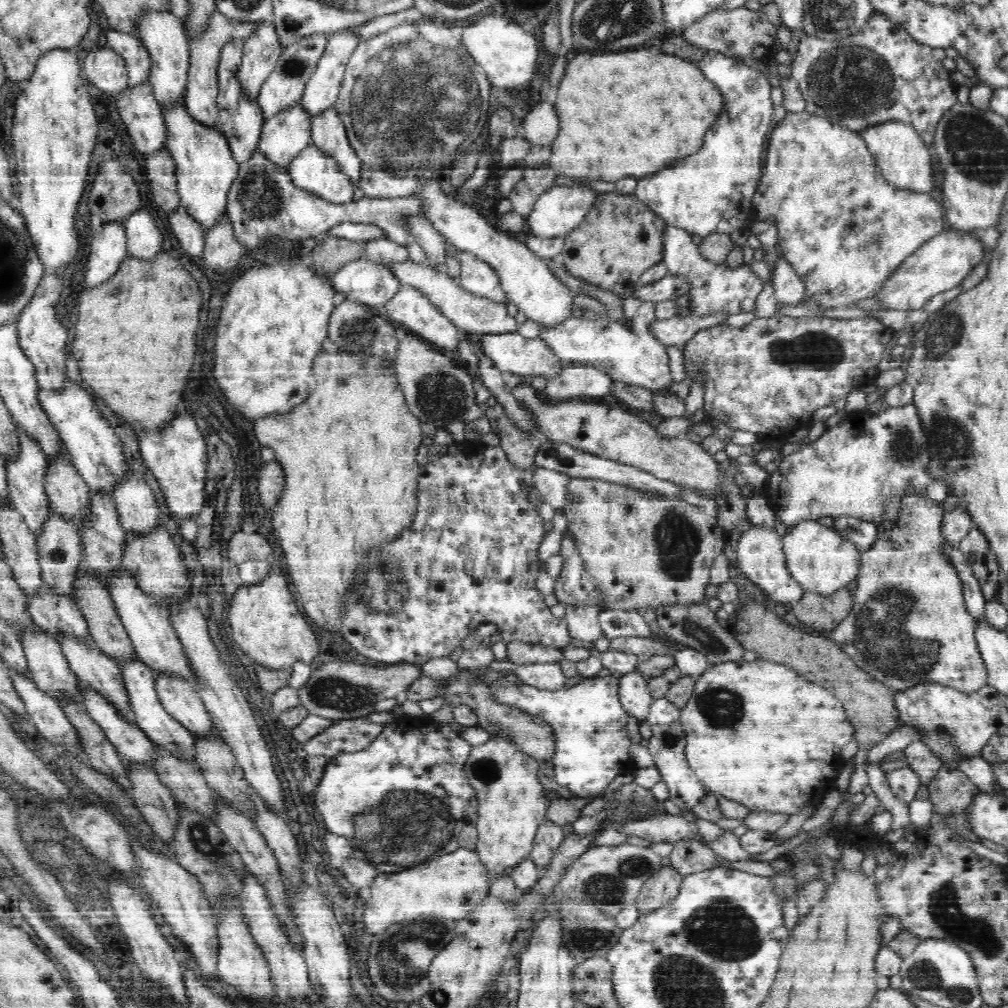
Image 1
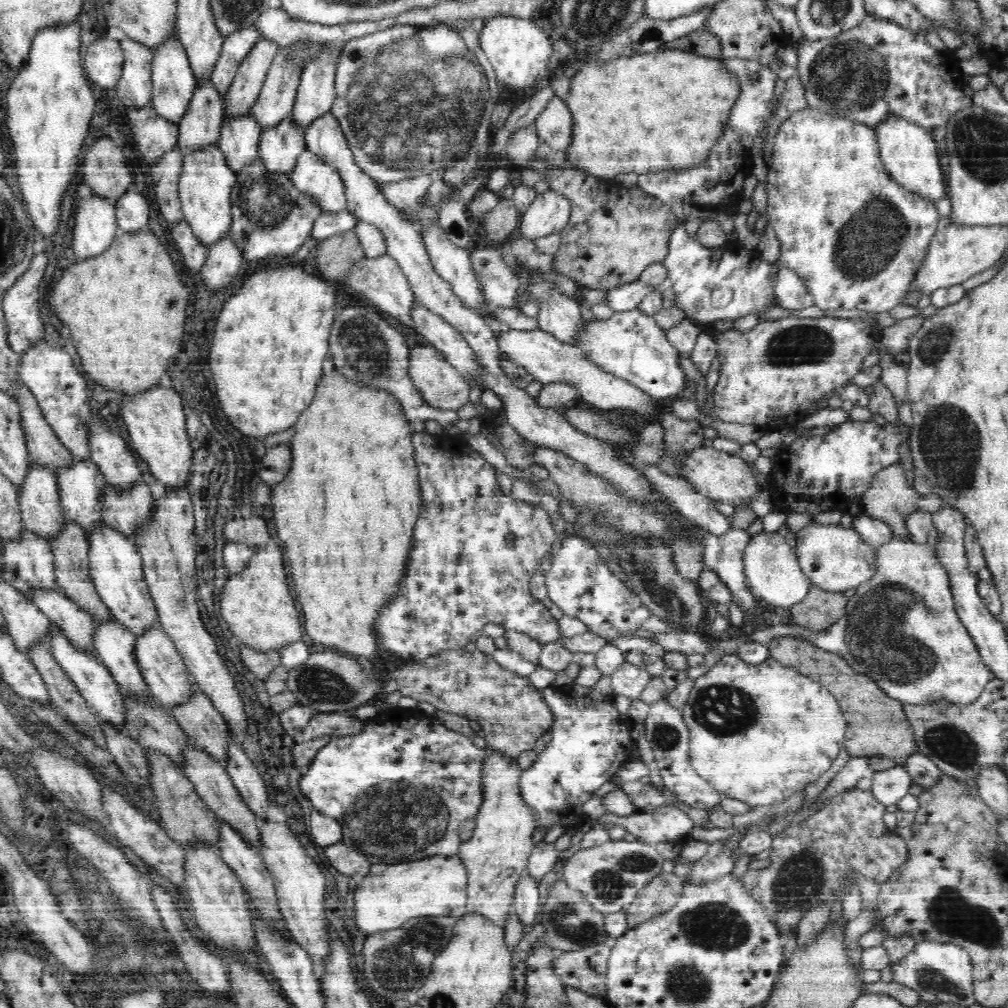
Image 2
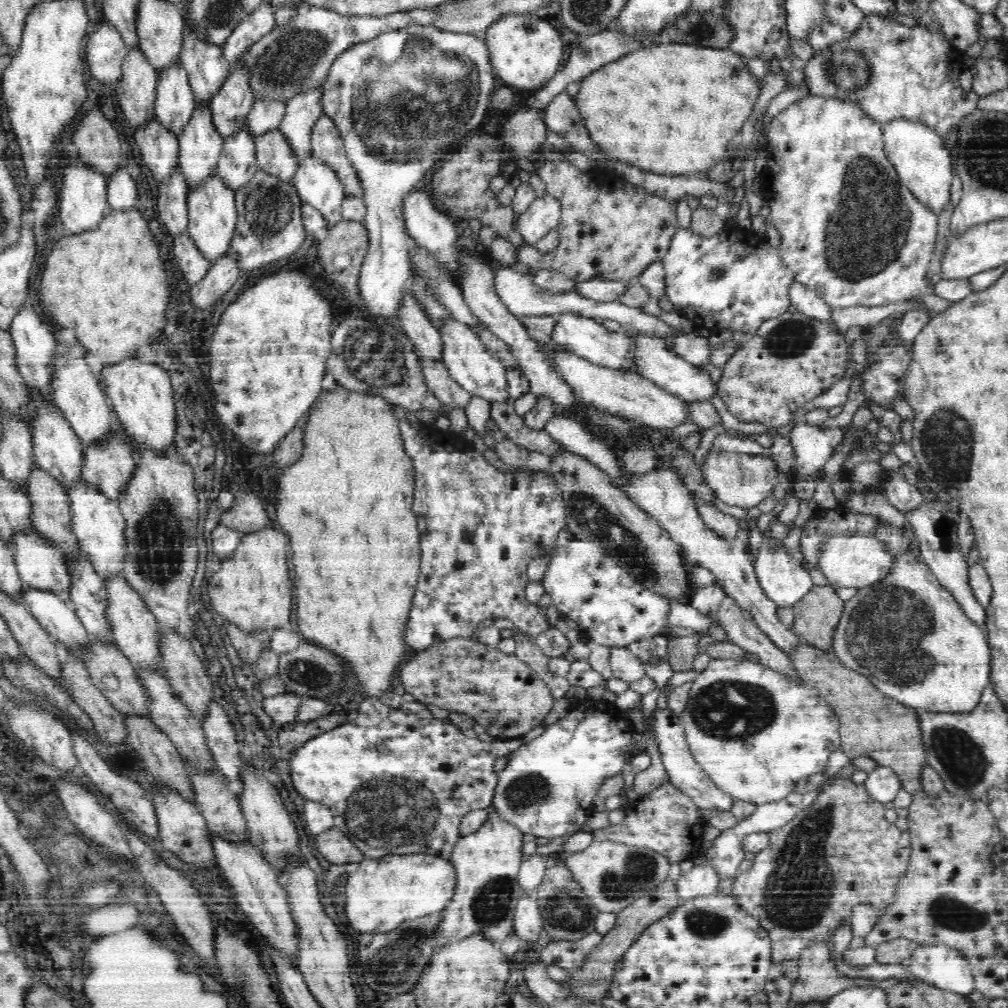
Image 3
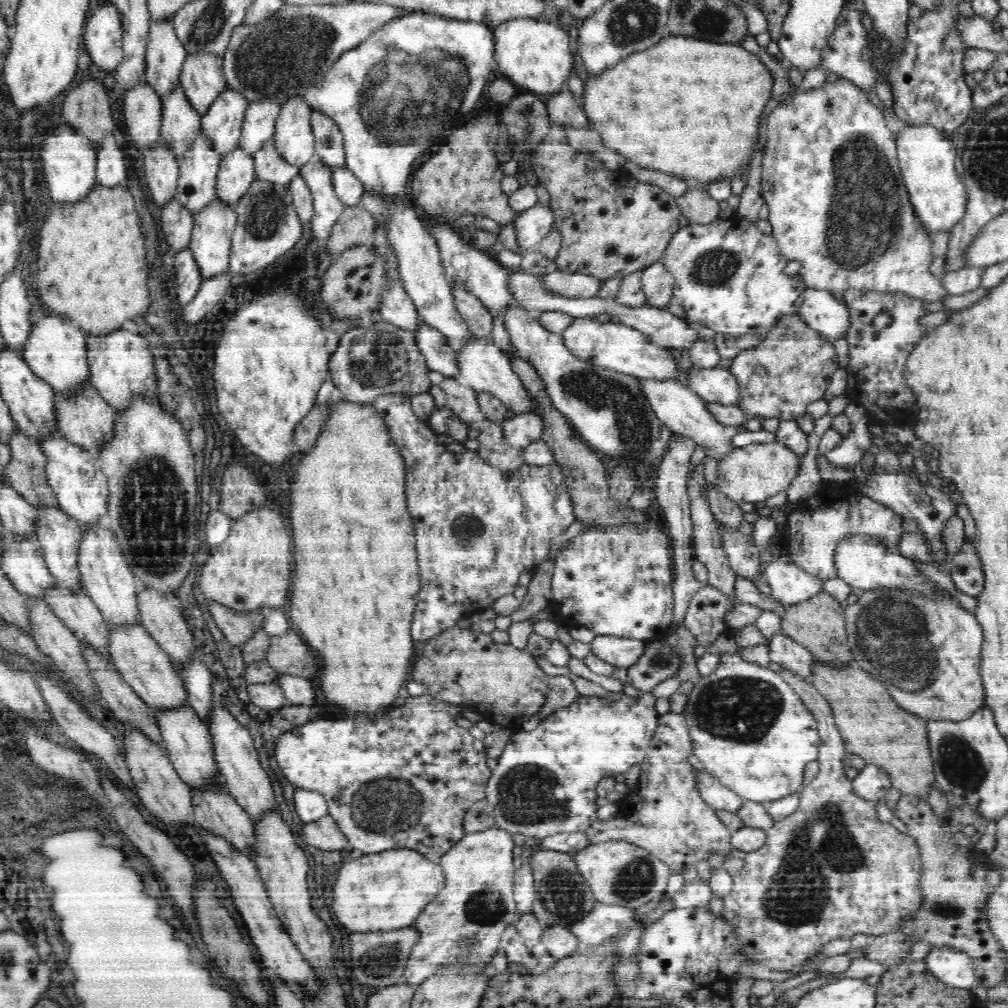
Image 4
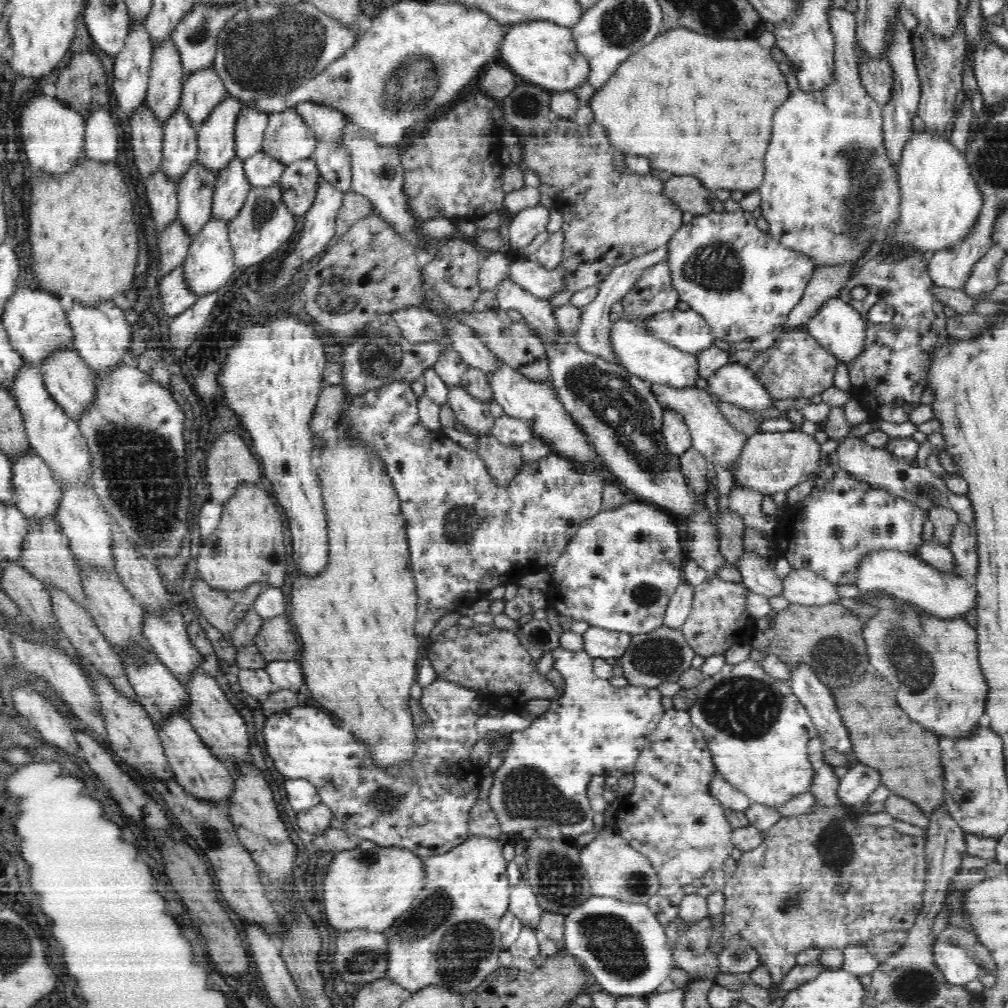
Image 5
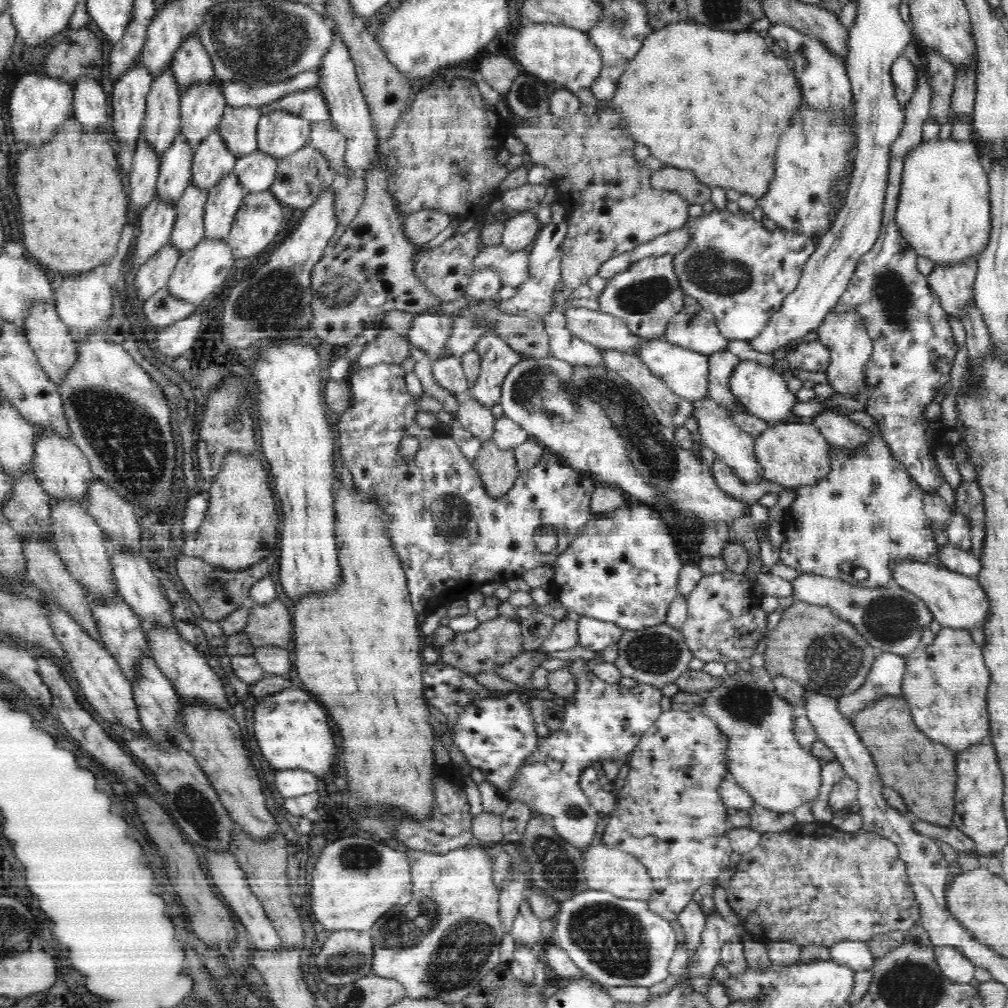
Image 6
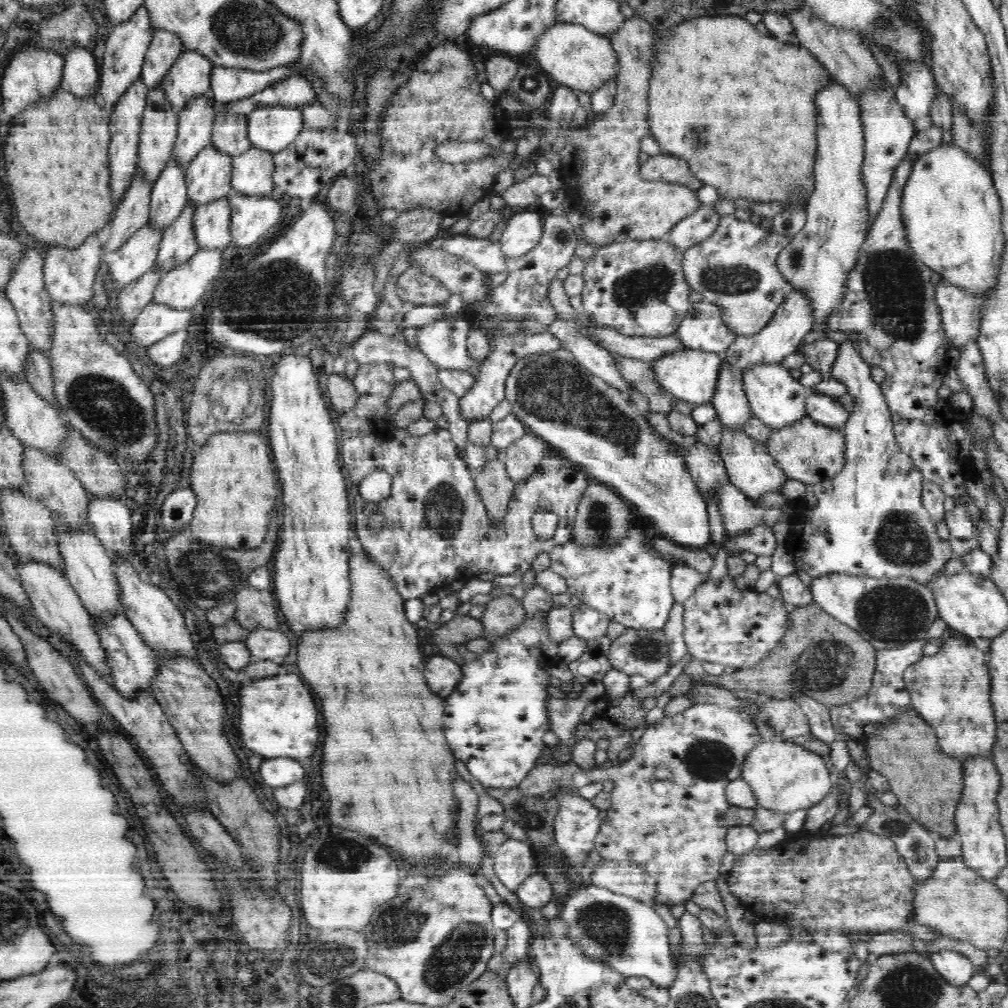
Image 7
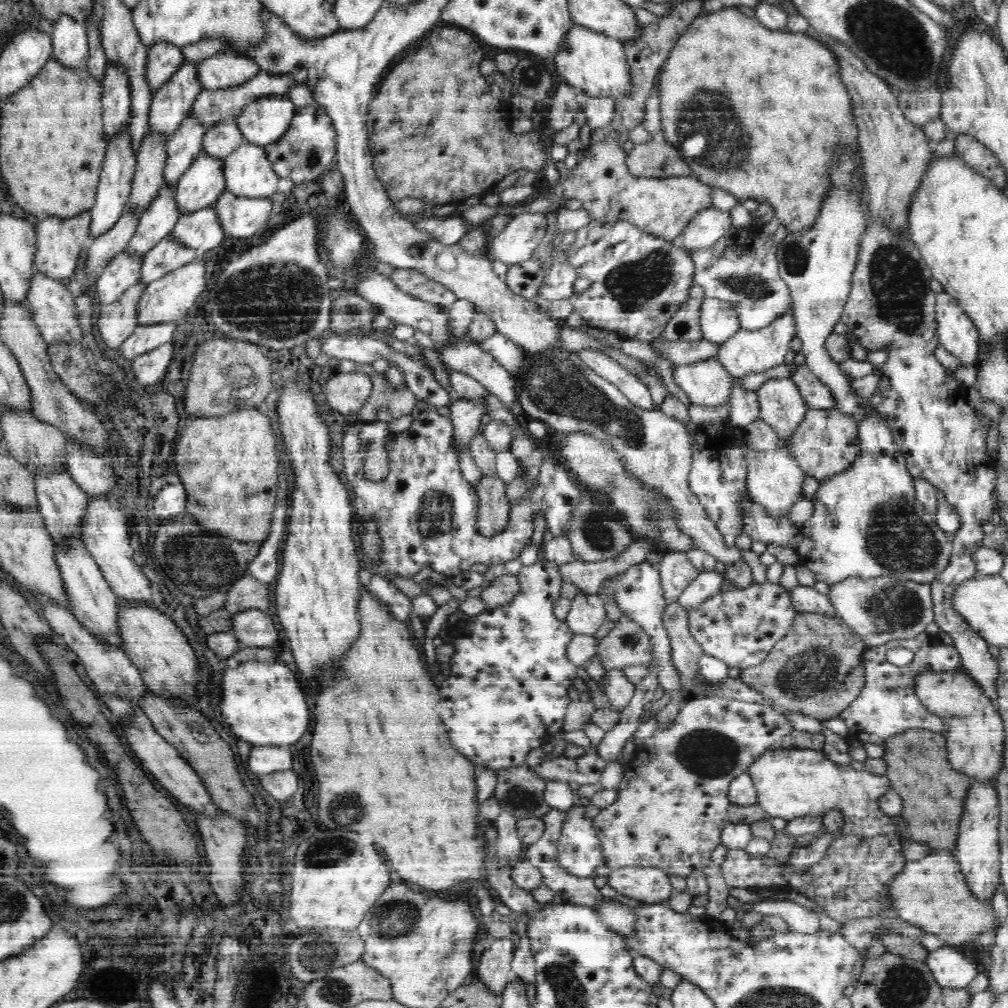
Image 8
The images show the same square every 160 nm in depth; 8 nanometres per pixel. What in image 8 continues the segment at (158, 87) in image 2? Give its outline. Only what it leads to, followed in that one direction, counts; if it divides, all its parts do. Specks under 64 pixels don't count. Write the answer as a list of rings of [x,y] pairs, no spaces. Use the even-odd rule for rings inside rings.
[[[165,184],[149,210],[141,215],[126,249],[130,257],[143,258],[158,242],[172,233],[174,225],[182,216],[176,209],[174,190],[175,186]]]

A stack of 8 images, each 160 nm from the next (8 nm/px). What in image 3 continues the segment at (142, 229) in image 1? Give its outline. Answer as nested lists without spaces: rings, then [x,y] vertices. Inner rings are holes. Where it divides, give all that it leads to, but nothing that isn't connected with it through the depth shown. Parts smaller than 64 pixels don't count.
[[[121,166],[106,177],[108,180],[108,198],[109,209],[114,212],[124,212],[130,208],[136,208],[138,198],[137,184],[130,178],[124,166]]]

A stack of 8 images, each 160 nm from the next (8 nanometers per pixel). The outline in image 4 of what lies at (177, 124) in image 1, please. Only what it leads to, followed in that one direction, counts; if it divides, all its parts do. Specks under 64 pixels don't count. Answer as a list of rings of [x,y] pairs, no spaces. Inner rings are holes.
[[[218,197],[214,198],[206,208],[194,216],[193,236],[191,237],[189,248],[196,259],[202,280],[208,280],[209,277],[229,272],[231,237],[235,231],[236,223],[237,215],[235,206],[232,206],[229,202],[223,202]]]

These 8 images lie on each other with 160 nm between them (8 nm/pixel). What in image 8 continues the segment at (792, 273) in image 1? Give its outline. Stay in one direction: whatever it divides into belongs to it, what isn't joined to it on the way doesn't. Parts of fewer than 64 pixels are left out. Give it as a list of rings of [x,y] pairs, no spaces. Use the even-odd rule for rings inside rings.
[[[872,405],[868,406],[866,412],[862,411],[854,419],[857,424],[857,445],[860,447],[858,456],[847,469],[844,469],[844,472],[820,480],[820,488],[817,489],[816,496],[812,498],[813,514],[801,527],[801,541],[796,546],[799,560],[796,564],[805,564],[808,570],[814,573],[815,580],[826,582],[828,585],[836,584],[837,581],[844,580],[848,576],[859,576],[862,579],[885,576],[886,578],[895,578],[898,581],[909,580],[922,584],[931,583],[933,580],[936,580],[936,577],[948,564],[953,551],[953,544],[950,541],[951,537],[936,524],[935,514],[926,512],[923,504],[916,498],[915,477],[911,475],[907,468],[904,452],[900,451],[898,446],[895,446],[893,434],[891,433],[891,428],[888,428],[887,421],[880,416]]]

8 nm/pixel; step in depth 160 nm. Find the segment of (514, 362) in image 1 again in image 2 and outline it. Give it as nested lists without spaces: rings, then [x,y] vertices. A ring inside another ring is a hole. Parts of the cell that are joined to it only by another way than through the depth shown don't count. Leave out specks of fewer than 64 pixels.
[[[540,328],[526,331],[507,329],[500,332],[498,345],[516,365],[523,366],[531,374],[532,379],[539,380],[544,385],[556,382],[571,384],[577,390],[578,400],[594,408],[600,408],[601,411],[623,408],[632,410],[633,416],[641,414],[643,419],[646,419],[658,414],[665,405],[661,400],[652,398],[640,388],[625,382],[624,379],[616,378],[616,375],[608,374],[600,367],[593,366],[576,346],[570,342],[568,344],[560,342],[555,336]]]

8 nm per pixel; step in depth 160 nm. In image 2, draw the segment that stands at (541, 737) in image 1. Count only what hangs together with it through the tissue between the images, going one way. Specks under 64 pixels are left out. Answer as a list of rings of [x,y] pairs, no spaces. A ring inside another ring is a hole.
[[[475,647],[443,652],[420,662],[406,662],[403,668],[395,671],[395,680],[398,683],[397,690],[404,697],[410,697],[417,702],[430,702],[437,712],[456,714],[466,717],[468,721],[476,721],[482,727],[487,747],[499,749],[504,756],[511,758],[517,757],[524,750],[532,749],[538,738],[552,730],[555,722],[553,713],[545,706],[540,691],[531,686],[529,678],[503,668],[493,660],[491,654],[480,652]]]

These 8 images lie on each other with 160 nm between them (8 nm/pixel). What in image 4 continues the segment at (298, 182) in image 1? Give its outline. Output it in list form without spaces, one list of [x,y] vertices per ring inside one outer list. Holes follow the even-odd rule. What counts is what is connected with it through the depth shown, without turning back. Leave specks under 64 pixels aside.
[[[316,154],[304,164],[299,174],[313,197],[314,216],[309,220],[313,240],[327,240],[345,208],[335,193],[335,176]]]

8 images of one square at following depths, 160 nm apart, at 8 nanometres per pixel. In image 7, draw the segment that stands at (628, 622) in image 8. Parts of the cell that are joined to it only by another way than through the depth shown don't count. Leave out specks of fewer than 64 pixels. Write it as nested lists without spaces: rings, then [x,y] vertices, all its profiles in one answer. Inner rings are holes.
[[[625,628],[610,645],[611,666],[628,676],[644,676],[653,683],[672,668],[662,630]]]

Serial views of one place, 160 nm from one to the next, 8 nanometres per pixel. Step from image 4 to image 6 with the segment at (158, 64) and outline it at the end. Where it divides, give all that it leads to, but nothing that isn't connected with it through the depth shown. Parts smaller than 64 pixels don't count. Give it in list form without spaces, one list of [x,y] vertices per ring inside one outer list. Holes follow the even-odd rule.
[[[168,66],[153,79],[147,96],[142,135],[160,158],[180,134],[181,92]]]

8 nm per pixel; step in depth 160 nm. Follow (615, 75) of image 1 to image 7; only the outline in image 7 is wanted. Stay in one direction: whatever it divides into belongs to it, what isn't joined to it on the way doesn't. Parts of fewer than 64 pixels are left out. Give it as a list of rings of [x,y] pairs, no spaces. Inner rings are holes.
[[[699,16],[695,19],[690,19],[689,21],[684,21],[683,23],[680,23],[674,27],[672,27],[669,30],[666,31],[658,31],[657,36],[655,37],[655,41],[653,42],[653,48],[651,49],[651,52],[653,52],[653,59],[649,62],[649,70],[650,70],[650,76],[649,76],[649,90],[648,90],[648,109],[646,112],[646,120],[648,122],[648,128],[649,133],[654,136],[654,138],[658,141],[660,151],[662,154],[666,155],[672,155],[675,156],[678,159],[685,160],[689,164],[690,171],[693,173],[693,176],[700,180],[703,184],[711,185],[712,187],[717,188],[717,191],[719,193],[719,197],[723,197],[726,199],[736,199],[736,198],[742,198],[747,199],[748,202],[760,202],[761,204],[768,204],[772,203],[773,201],[780,201],[785,202],[789,208],[806,208],[806,207],[796,207],[794,205],[794,201],[790,201],[790,194],[792,194],[792,191],[794,191],[794,188],[801,188],[807,194],[807,196],[810,196],[812,194],[812,188],[813,188],[813,169],[815,168],[814,162],[815,162],[815,156],[816,156],[816,148],[817,148],[817,138],[816,138],[816,110],[813,106],[813,97],[816,96],[817,92],[825,85],[825,82],[827,81],[827,78],[830,77],[828,72],[826,72],[826,68],[824,68],[824,65],[818,61],[818,59],[814,58],[812,56],[812,53],[807,49],[804,48],[800,43],[794,42],[790,43],[786,41],[785,39],[777,38],[772,36],[764,36],[762,32],[758,32],[756,27],[748,22],[746,18],[737,18],[737,17],[729,17],[729,16]],[[814,108],[814,110],[812,110]],[[690,148],[692,148],[692,152],[696,154],[696,156],[700,156],[700,158],[690,158]],[[718,166],[726,166],[728,168],[728,172],[724,172],[722,176],[720,174],[716,174],[716,170],[720,170]]]

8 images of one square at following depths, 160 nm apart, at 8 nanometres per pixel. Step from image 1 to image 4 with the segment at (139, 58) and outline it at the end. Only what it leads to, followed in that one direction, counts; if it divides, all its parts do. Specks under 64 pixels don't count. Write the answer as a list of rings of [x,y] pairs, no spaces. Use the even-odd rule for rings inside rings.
[[[146,82],[126,90],[122,99],[127,129],[141,152],[161,138],[162,100]]]

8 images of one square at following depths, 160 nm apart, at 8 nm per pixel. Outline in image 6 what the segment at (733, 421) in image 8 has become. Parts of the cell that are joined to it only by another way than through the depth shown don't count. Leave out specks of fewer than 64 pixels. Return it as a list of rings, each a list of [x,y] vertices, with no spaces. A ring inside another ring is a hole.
[[[728,350],[708,355],[708,397],[726,408],[732,417],[736,400],[730,391],[730,376],[741,361]]]

